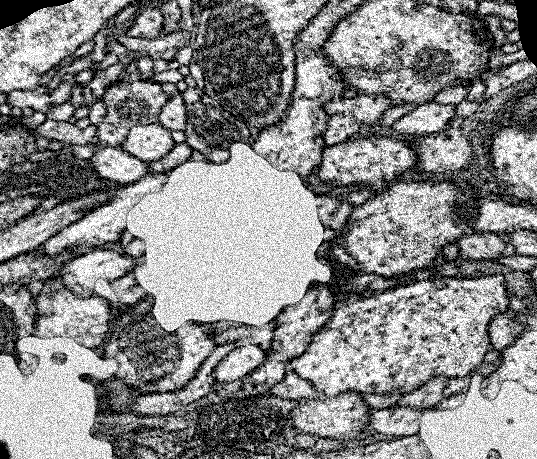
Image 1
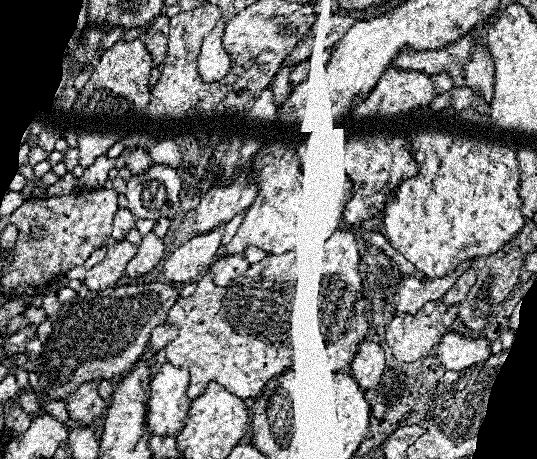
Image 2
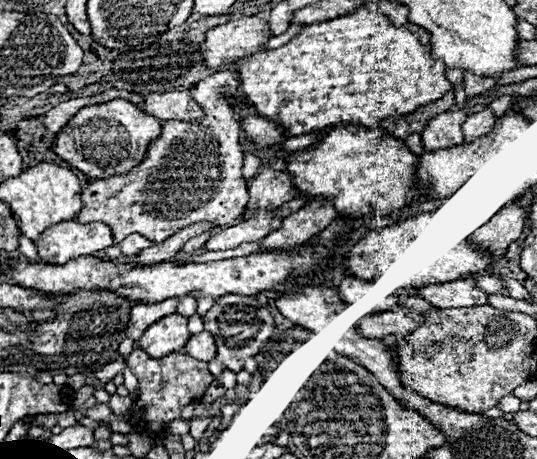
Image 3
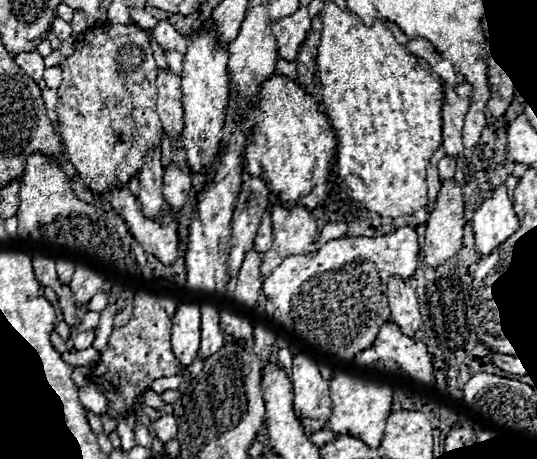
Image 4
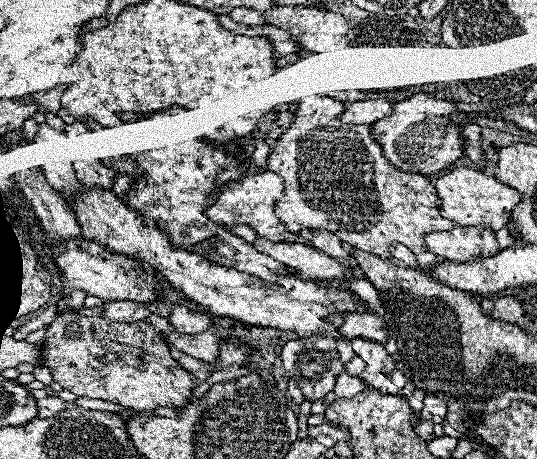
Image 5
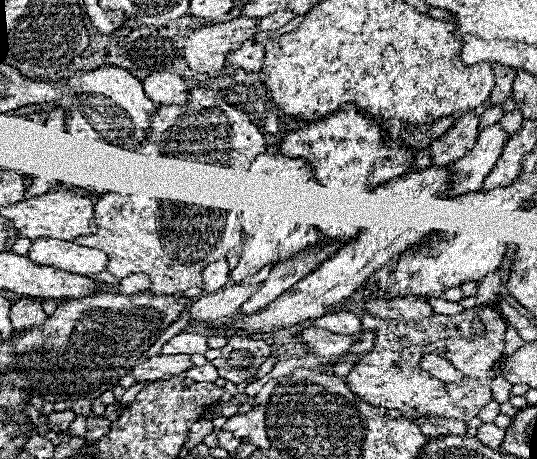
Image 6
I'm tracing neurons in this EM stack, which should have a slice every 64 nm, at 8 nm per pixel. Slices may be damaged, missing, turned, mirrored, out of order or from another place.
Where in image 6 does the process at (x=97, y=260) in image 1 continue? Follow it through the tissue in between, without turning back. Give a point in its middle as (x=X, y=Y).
(x=52, y=252)

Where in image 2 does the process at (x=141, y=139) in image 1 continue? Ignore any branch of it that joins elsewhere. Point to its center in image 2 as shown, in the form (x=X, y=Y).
(x=116, y=259)

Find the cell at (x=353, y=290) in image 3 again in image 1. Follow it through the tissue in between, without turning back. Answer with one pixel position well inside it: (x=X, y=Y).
(x=338, y=128)

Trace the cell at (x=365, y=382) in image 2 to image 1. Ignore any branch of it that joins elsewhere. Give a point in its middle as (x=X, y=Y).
(x=238, y=362)

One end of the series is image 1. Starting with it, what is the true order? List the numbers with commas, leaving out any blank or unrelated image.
1, 3, 4, 5, 6, 2

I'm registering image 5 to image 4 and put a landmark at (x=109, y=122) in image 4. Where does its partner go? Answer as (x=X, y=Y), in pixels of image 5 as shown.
(x=118, y=364)

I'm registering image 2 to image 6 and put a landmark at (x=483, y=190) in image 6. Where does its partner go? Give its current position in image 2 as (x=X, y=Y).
(x=379, y=67)

